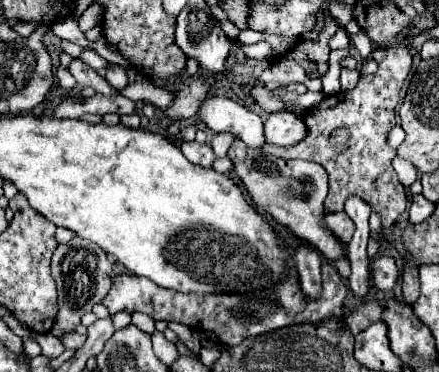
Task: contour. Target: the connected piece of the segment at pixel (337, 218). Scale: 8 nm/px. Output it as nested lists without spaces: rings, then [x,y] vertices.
[[[345,211],[339,213],[327,213],[325,215],[325,225],[343,241],[349,243],[349,239],[355,233],[355,223],[349,219],[349,215],[345,215]]]

